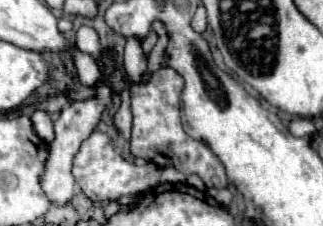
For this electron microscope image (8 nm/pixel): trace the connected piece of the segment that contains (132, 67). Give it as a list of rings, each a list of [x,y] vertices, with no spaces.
[[[129,37],[125,45],[125,71],[131,81],[139,81],[139,77],[147,69],[147,57],[143,53],[143,39]]]

